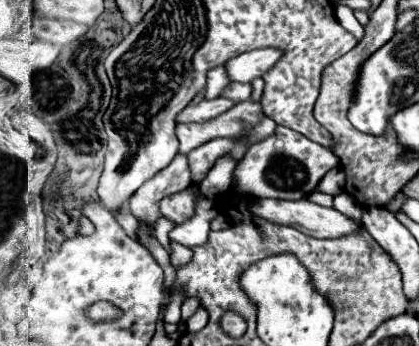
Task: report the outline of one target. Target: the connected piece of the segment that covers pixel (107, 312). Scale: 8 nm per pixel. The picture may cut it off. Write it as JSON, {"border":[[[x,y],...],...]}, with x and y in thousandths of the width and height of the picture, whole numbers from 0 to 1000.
{"border":[[[227,876],[208,893],[212,916],[227,928],[246,928],[246,922],[270,922],[274,910],[284,910],[284,899],[274,899],[274,887],[265,887],[260,876]]]}

